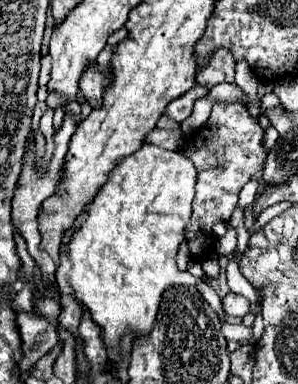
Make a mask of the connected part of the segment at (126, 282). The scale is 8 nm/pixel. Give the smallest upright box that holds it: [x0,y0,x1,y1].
[55,141,199,365]

